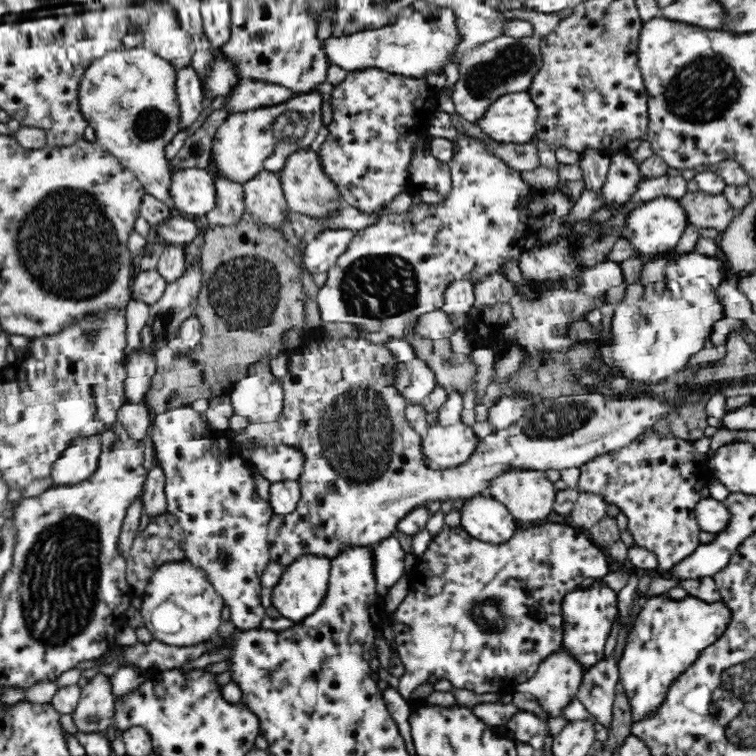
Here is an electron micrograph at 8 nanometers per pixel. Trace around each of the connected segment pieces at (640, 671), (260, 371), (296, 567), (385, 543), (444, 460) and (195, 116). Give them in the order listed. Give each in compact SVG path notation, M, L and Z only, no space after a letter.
M664 594L645 598L645 605L628 634L628 642L620 658L620 687L624 688L626 696L629 696L634 721L642 720L656 709L660 709L659 706L666 698L670 683L676 680L705 648L714 644L714 641L726 632L730 618L732 618L730 609L722 600L708 603L688 594L682 599L670 599Z
M258 361L233 386L231 403L234 415L244 416L249 424L266 424L278 420L283 409L282 383L270 372L269 363Z
M314 554L300 556L287 566L282 573L278 584L275 584L271 592L271 605L278 610L282 617L300 623L318 610L328 592L329 576L331 573L331 560Z
M390 536L380 542L380 546L374 549L376 577L376 591L385 596L389 590L405 574L405 552L397 537Z
M462 422L442 426L441 424L436 424L428 429L428 432L422 437L421 448L423 448L423 454L426 455L430 464L434 468L451 469L460 466L465 463L470 455L477 449L479 438L473 431L473 427L466 425Z
M190 66L177 72L177 99L179 102L179 128L195 127L204 110L201 79L196 70Z

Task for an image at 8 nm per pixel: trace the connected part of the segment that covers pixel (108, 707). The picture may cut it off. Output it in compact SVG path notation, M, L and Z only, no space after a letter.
M98 674L81 688L81 695L72 713L74 725L84 733L99 733L113 724L114 695L110 677Z

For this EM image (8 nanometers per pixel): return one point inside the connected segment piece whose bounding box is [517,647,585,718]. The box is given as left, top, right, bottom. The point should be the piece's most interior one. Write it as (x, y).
(556, 681)

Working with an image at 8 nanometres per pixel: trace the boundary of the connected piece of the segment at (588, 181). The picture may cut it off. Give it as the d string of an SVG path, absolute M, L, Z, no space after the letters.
M587 149L580 153L579 165L583 171L585 190L600 192L606 184L607 174L610 171L611 159L605 152Z

